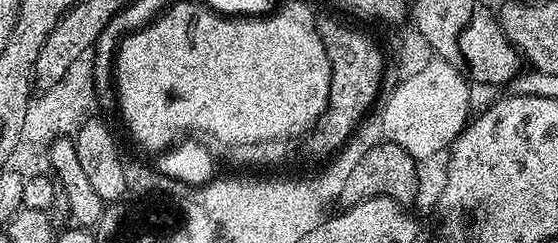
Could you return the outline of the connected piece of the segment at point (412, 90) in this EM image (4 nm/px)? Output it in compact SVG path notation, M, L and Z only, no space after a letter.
M437 58L430 59L423 69L416 69L406 75L408 76L391 90L390 97L382 108L382 132L389 143L403 148L416 162L423 162L422 160L432 159L437 152L445 153L454 137L466 127L472 116L470 92L465 88L467 85L462 73Z

